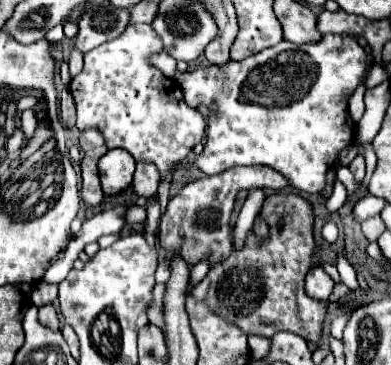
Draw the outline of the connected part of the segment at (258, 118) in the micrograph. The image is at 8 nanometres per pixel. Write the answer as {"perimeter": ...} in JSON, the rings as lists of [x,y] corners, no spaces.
{"perimeter":[[[327,33],[313,45],[295,45],[283,39],[275,47],[243,59],[241,63],[229,61],[225,67],[209,65],[191,73],[177,73],[173,57],[165,51],[155,53],[149,61],[153,67],[159,67],[165,77],[177,79],[181,91],[185,91],[187,105],[205,105],[211,111],[207,119],[207,141],[195,161],[205,175],[217,175],[237,165],[265,165],[287,177],[293,189],[321,193],[327,185],[327,171],[337,163],[339,149],[347,147],[355,137],[355,123],[347,111],[347,99],[367,77],[367,53],[355,37]]]}

